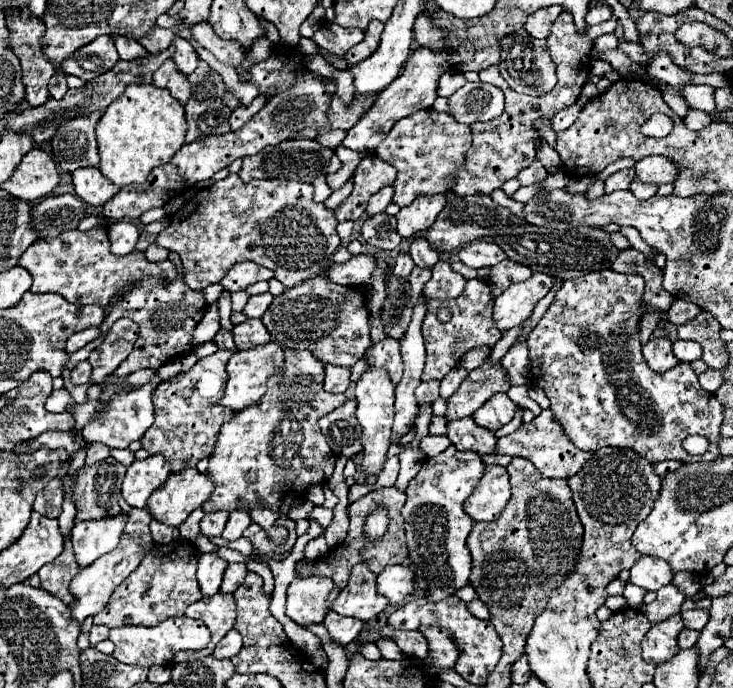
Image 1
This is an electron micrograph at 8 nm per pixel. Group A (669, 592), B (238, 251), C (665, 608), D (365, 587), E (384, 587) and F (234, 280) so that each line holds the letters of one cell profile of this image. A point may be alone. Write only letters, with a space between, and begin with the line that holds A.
A C
B
D
E
F

